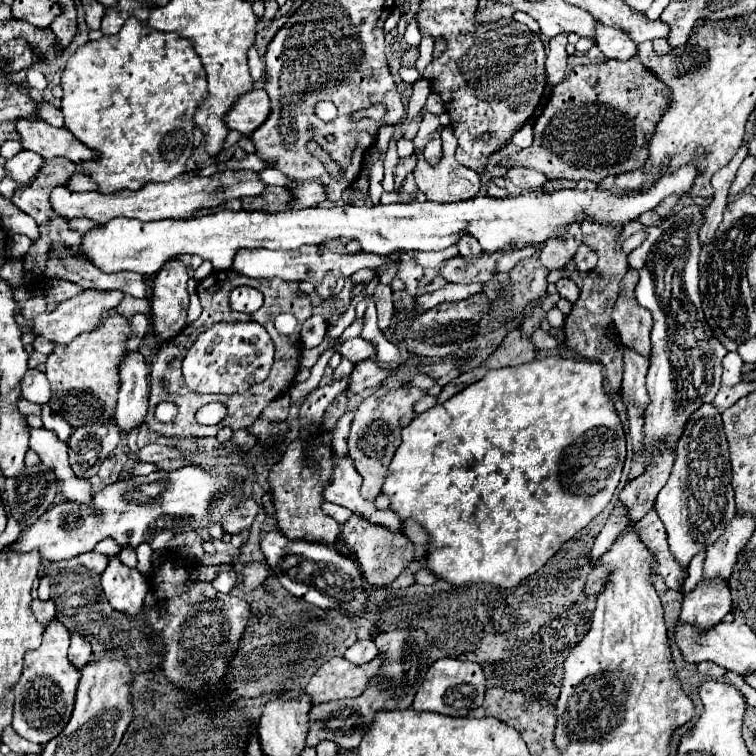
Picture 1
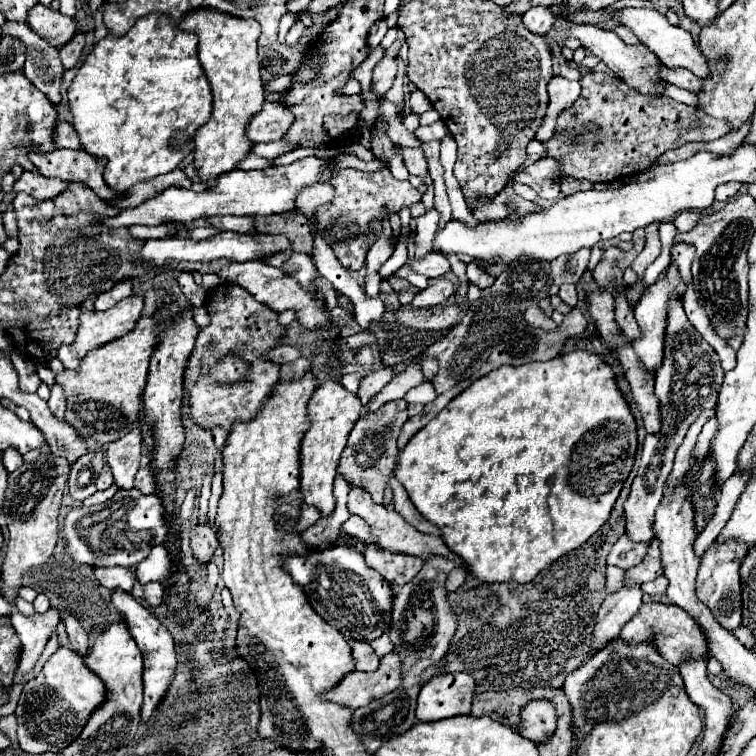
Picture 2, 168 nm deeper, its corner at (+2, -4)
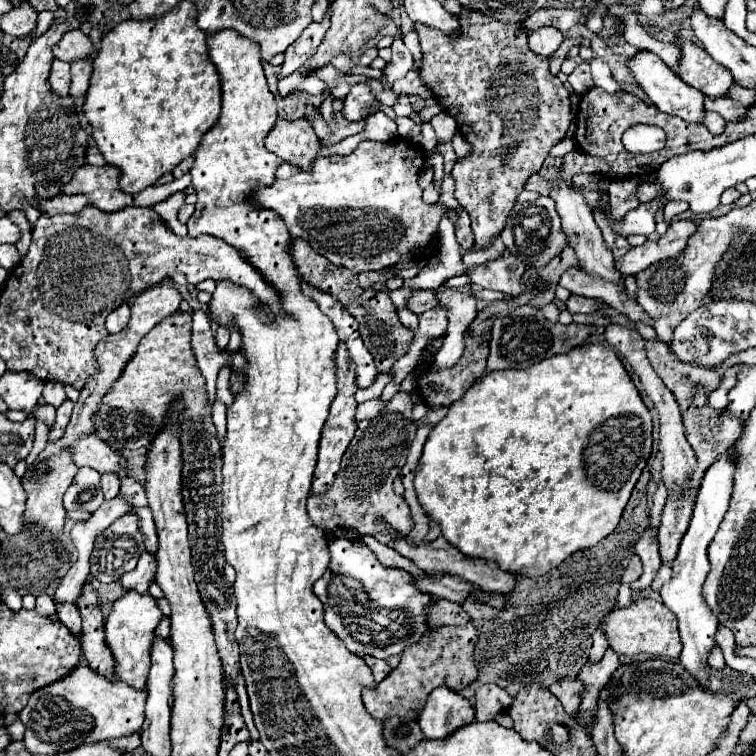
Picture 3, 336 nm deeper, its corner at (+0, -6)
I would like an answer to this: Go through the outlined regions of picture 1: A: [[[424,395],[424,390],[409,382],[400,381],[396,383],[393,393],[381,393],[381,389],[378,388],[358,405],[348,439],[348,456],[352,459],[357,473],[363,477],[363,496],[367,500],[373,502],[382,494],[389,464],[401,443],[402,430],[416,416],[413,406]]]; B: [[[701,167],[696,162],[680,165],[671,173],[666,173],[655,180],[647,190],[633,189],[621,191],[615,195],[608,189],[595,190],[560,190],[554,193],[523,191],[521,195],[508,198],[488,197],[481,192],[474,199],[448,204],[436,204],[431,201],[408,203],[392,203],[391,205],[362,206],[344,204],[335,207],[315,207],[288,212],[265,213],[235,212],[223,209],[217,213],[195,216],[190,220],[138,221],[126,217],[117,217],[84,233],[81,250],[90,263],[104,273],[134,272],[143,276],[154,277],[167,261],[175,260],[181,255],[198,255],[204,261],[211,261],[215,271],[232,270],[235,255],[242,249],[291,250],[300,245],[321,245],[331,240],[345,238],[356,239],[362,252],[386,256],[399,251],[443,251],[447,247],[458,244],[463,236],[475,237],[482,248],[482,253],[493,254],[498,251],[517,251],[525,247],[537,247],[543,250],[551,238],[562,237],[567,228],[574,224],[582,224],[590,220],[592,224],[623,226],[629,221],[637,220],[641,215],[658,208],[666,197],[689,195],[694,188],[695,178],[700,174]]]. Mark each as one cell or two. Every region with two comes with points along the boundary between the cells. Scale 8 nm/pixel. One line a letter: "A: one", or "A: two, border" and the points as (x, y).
A: one
B: one

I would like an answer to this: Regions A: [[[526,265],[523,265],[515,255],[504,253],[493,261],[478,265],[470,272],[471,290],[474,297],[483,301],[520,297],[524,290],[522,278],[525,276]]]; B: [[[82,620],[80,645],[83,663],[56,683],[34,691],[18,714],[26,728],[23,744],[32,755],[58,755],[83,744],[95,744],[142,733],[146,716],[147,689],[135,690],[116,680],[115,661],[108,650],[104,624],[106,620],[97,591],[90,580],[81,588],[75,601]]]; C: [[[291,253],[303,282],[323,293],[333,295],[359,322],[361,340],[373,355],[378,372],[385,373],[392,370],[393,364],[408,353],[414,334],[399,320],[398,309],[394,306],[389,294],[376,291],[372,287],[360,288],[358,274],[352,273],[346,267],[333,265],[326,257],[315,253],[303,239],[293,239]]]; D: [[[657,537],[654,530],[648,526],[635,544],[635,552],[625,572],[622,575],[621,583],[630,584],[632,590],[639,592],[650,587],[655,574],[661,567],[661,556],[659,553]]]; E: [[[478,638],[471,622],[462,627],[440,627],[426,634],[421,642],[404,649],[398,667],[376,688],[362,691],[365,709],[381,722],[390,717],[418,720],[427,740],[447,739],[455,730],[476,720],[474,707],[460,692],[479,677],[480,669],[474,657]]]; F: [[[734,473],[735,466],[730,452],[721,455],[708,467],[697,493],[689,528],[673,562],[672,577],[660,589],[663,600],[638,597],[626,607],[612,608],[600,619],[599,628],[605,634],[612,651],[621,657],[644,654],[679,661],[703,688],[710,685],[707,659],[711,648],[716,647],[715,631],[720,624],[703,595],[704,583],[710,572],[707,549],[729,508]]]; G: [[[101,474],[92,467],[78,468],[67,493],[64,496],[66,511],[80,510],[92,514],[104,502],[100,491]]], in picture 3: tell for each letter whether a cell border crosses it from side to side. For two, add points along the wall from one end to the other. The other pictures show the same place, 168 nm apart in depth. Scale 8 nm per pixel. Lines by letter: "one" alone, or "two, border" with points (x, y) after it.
A: two, border (472, 284), (475, 283), (481, 287), (499, 290), (506, 298)
B: two, border (83, 663), (99, 674), (102, 674), (108, 680), (116, 681)
C: one
D: two, border (636, 553), (641, 562), (642, 572), (630, 584)
E: two, border (459, 693), (446, 686), (437, 687), (426, 698), (418, 719)
F: two, border (662, 601), (673, 613), (677, 622), (681, 641), (679, 660)
G: one

